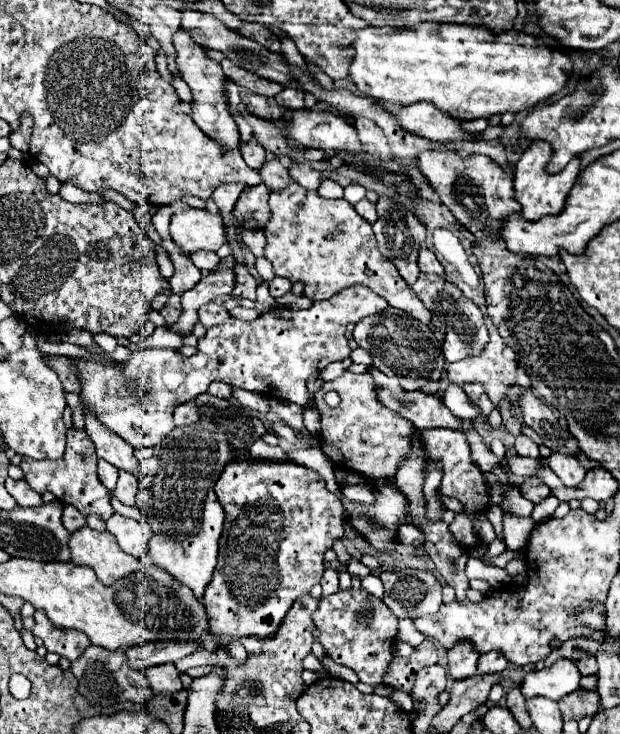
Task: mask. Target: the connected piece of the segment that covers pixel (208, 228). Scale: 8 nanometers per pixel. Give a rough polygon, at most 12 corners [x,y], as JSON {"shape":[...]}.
{"shape":[[191,207],[171,217],[179,251],[217,251],[225,243],[219,213]]}

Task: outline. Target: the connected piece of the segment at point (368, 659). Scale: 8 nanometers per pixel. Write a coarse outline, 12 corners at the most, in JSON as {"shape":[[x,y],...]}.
{"shape":[[365,589],[321,597],[319,643],[361,683],[383,683],[397,617]]}

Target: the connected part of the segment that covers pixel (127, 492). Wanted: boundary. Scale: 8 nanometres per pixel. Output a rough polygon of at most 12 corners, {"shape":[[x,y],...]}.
{"shape":[[119,471],[113,497],[123,505],[137,503],[137,477]]}

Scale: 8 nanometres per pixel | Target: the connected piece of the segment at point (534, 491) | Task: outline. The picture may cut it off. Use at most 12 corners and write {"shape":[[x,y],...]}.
{"shape":[[527,479],[521,495],[531,503],[549,497],[549,487],[539,479]]}

